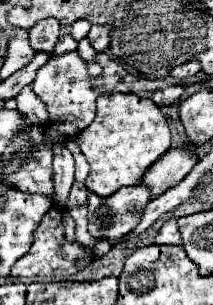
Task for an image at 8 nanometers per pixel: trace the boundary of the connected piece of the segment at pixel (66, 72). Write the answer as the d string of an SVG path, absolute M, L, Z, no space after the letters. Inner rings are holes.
M77 51L65 53L65 55L51 55L51 61L47 65L39 67L39 73L35 81L31 83L31 89L37 93L37 97L47 105L49 111L49 125L53 125L63 137L71 137L81 133L87 125L91 125L95 117L95 101L99 95L109 93L109 91L119 91L119 93L137 93L139 97L155 101L155 105L171 105L177 101L185 91L179 85L169 85L163 81L149 81L141 79L137 75L127 73L119 61L113 61L107 53L95 53L95 61L103 67L101 77L91 77L87 73L87 61L79 57Z

